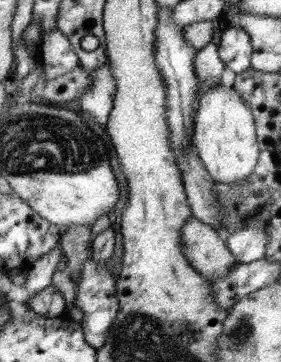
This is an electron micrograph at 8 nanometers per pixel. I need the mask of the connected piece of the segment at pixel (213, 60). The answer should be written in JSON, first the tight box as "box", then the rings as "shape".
{"box":[194,42,225,108],"shape":[[[209,42],[204,48],[197,50],[196,57],[194,57],[194,72],[198,78],[198,91],[194,97],[194,108],[198,108],[200,98],[212,86],[220,86],[221,75],[225,68],[214,42]]]}

